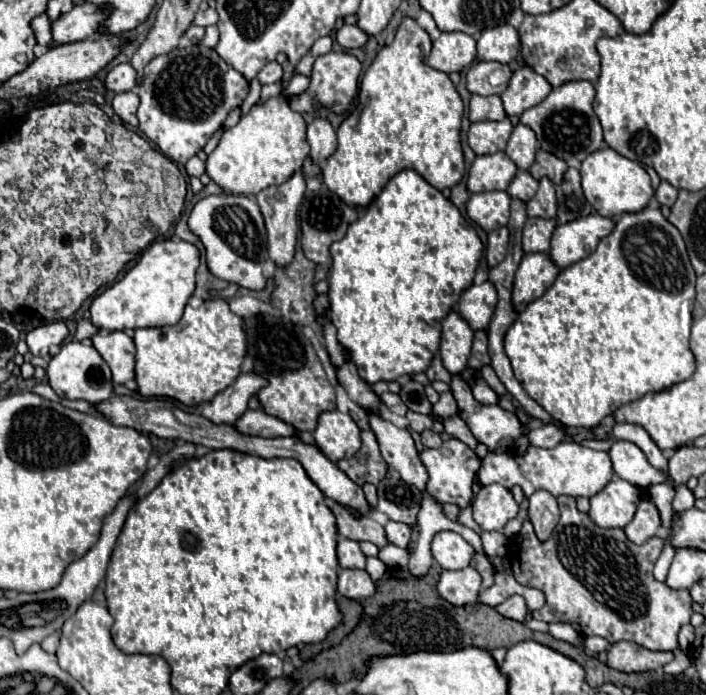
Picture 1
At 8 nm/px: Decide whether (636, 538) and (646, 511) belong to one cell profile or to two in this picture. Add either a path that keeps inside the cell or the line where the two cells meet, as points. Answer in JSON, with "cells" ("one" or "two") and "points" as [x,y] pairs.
{"cells":"one","points":[[644,525]]}

